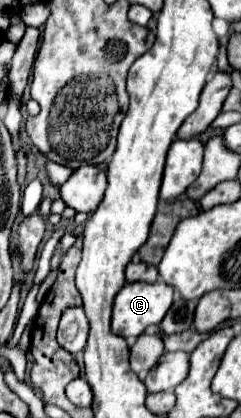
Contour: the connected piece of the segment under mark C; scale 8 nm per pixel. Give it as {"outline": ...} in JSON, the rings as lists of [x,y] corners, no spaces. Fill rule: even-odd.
{"outline":[[[165,282],[125,284],[113,304],[111,330],[117,336],[139,336],[151,324],[159,324],[173,304],[173,288]]]}

